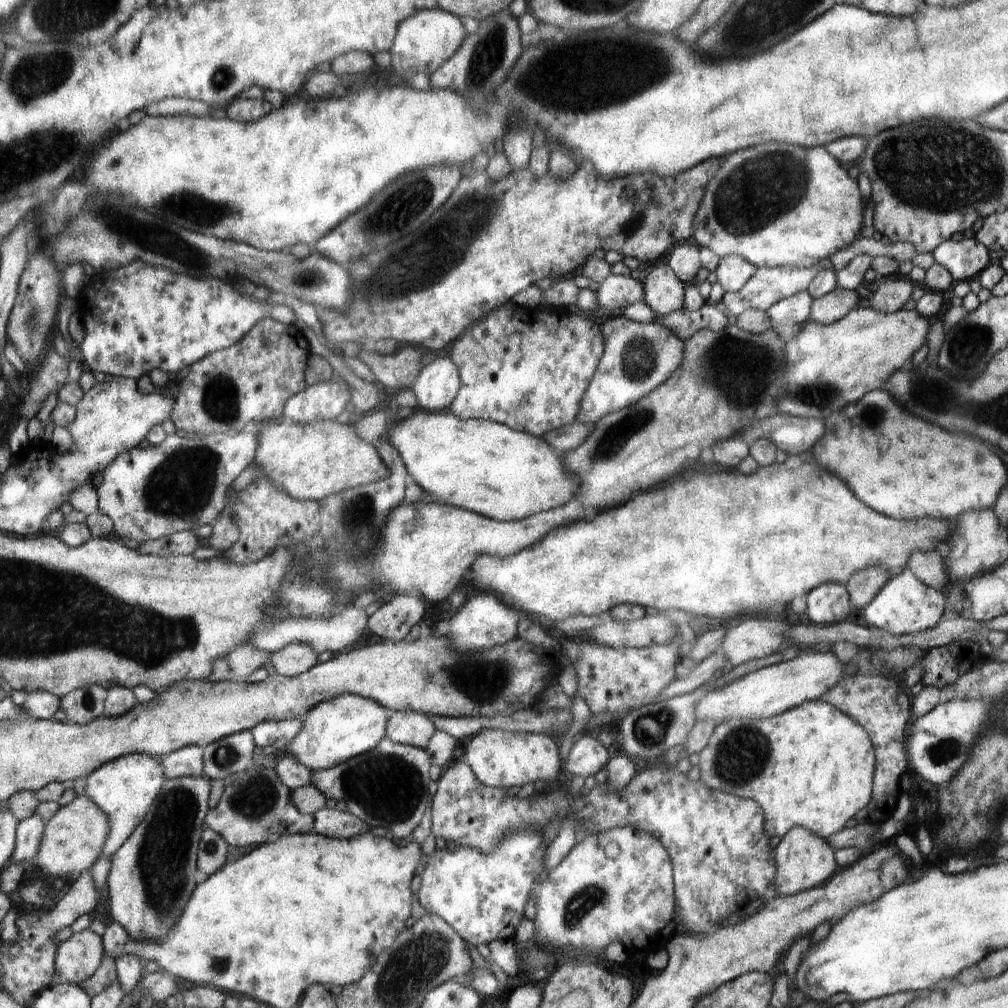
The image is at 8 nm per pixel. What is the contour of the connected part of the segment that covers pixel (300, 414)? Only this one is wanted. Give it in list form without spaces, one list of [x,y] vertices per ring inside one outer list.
[[[337,378],[327,383],[307,386],[306,390],[292,396],[283,411],[290,422],[312,424],[318,421],[336,421],[349,404],[347,385]]]

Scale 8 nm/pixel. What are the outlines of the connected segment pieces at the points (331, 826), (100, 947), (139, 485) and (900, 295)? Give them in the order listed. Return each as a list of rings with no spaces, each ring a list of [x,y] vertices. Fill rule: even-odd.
[[[324,806],[317,810],[313,816],[315,817],[314,832],[322,836],[351,839],[362,834],[364,831],[376,833],[363,820],[354,816],[351,811],[329,809]]]
[[[86,929],[81,933],[73,933],[67,941],[58,945],[56,972],[60,975],[61,980],[81,985],[98,972],[106,955],[105,940],[96,932]]]
[[[256,427],[252,430],[218,433],[200,438],[188,438],[175,433],[170,434],[163,445],[150,444],[149,447],[138,447],[120,455],[102,472],[98,481],[94,482],[98,485],[101,511],[114,519],[116,536],[137,540],[143,544],[182,531],[197,531],[206,524],[216,524],[228,504],[230,488],[240,478],[240,472],[252,463],[256,456],[257,434]]]
[[[899,277],[880,282],[878,289],[868,294],[871,307],[883,313],[896,312],[911,298],[913,288],[908,280]]]

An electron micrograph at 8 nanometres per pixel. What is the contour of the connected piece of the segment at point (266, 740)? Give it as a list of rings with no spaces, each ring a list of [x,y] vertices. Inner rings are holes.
[[[300,719],[265,721],[252,728],[250,732],[258,748],[275,746],[278,751],[283,752],[301,731],[300,726],[302,726]]]

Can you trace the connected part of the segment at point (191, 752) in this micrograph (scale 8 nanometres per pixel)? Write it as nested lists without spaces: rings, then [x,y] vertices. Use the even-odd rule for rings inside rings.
[[[189,746],[173,752],[163,758],[167,768],[167,777],[206,777],[207,760],[205,759],[205,747]]]

